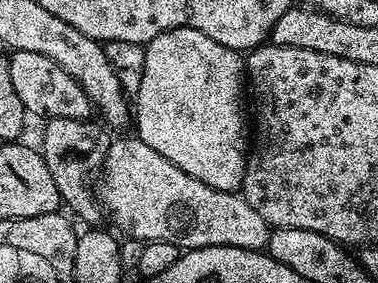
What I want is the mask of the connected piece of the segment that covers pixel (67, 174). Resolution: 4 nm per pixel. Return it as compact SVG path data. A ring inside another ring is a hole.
M52 118L45 123L42 130L42 146L40 153L44 164L48 164L48 172L52 172L52 180L56 180L58 197L63 203L70 205L71 215L79 214L86 224L98 224L104 218L100 209L96 190L90 187L94 173L103 169L106 153L112 138L105 125L94 120L68 120L67 118Z

